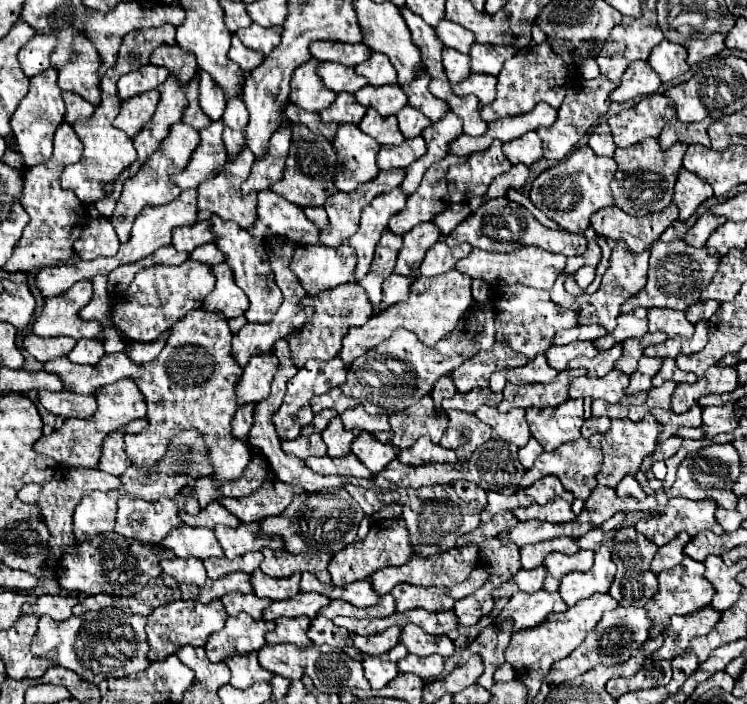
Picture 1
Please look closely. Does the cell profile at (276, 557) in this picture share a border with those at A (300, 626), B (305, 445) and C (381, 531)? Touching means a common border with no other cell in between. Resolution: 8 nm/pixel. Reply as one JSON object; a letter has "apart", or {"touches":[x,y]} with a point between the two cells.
{"A":"apart","B":"apart","C":{"touches":[327,569]}}

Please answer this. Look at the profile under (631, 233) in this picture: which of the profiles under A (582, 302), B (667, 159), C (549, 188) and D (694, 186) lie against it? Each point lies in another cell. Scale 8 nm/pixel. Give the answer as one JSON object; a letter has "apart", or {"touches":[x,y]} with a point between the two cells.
{"A":{"touches":[629,246]},"B":{"touches":[641,215]},"C":{"touches":[595,212]},"D":{"touches":[677,208]}}

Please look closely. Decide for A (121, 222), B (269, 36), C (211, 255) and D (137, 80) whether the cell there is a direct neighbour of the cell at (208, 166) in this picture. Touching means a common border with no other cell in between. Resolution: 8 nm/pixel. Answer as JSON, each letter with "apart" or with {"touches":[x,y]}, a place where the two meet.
{"A":{"touches":[185,166]},"B":"apart","C":"apart","D":"apart"}

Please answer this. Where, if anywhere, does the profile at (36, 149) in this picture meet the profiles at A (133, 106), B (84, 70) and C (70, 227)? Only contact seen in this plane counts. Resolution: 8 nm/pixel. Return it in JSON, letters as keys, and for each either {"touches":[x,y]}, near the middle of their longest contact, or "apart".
{"A":"apart","B":{"touches":[57,83]},"C":{"touches":[52,147]}}

